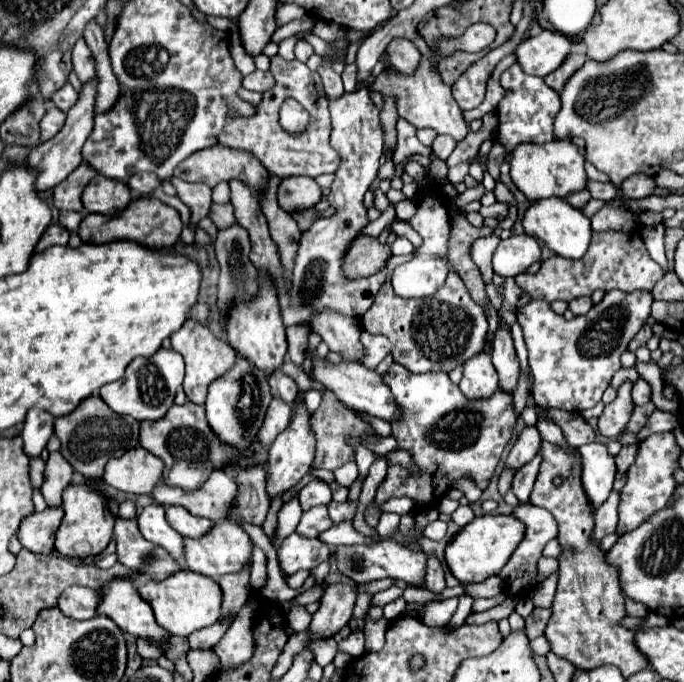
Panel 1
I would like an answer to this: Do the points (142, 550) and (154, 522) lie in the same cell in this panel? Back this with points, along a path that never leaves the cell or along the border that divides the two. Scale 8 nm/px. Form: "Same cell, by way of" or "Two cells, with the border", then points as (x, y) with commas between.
Two cells, with the border (137, 517), (138, 529), (141, 531), (141, 534), (149, 542), (156, 545), (156, 547), (161, 547), (168, 551), (171, 558), (180, 566), (180, 570)

